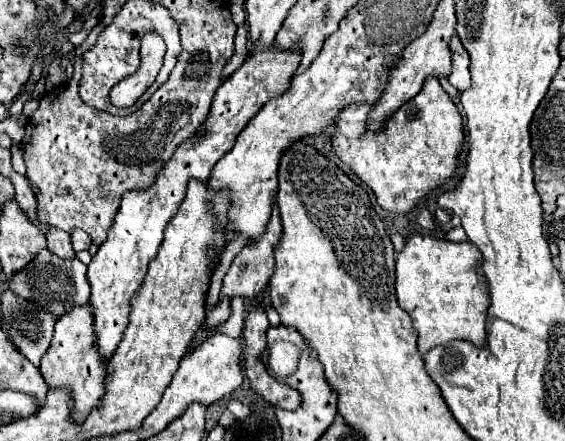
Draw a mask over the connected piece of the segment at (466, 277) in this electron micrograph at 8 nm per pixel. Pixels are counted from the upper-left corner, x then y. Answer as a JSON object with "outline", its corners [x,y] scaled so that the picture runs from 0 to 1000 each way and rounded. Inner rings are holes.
{"outline":[[[731,531],[720,540],[713,567],[703,576],[699,662],[706,694],[727,717],[731,744],[738,748],[742,803],[756,803],[763,789],[805,766],[830,771],[844,785],[858,780],[858,707],[865,694],[865,671],[855,630],[844,621],[844,594],[851,594],[851,576],[834,549],[805,553],[749,531]]]}

